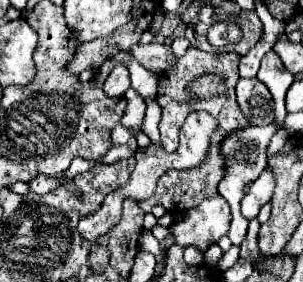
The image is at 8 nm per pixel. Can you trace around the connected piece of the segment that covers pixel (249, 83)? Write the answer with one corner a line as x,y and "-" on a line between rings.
239,79
237,101
241,105
243,115
253,125
271,125
275,121
271,93
259,79

